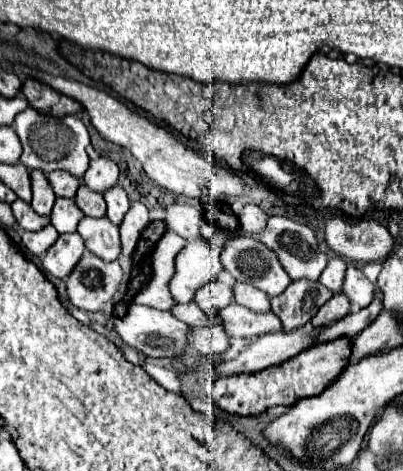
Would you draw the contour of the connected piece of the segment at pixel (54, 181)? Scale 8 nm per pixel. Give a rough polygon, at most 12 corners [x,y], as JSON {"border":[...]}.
{"border":[[67,171],[47,175],[57,197],[75,197],[83,183]]}

